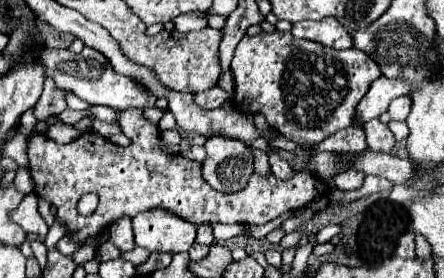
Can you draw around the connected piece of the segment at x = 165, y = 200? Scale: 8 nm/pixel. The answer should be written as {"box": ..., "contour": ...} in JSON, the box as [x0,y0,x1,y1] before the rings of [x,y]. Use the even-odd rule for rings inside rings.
{"box":[27,110,325,244],"contour":[[[119,110],[117,112],[117,124],[121,126],[121,132],[131,140],[129,146],[117,146],[111,140],[99,136],[97,132],[89,130],[83,132],[79,138],[75,138],[69,144],[57,144],[51,138],[47,138],[47,134],[35,132],[27,138],[27,158],[29,158],[29,172],[35,184],[35,194],[43,200],[47,200],[51,206],[57,208],[57,220],[65,226],[65,236],[69,236],[73,242],[77,244],[87,244],[87,242],[97,242],[103,232],[115,224],[119,218],[127,216],[127,218],[135,218],[139,212],[147,212],[147,210],[165,210],[171,212],[191,224],[207,224],[207,222],[223,222],[223,224],[267,224],[271,220],[275,220],[277,216],[285,214],[285,212],[293,212],[299,208],[305,208],[311,200],[315,200],[317,196],[321,196],[325,192],[323,182],[305,166],[305,160],[309,158],[307,152],[295,152],[297,156],[293,158],[293,170],[295,176],[291,180],[279,180],[275,176],[271,178],[263,178],[259,174],[253,174],[253,178],[249,180],[249,184],[241,190],[241,192],[229,192],[229,194],[221,194],[217,190],[213,190],[205,178],[201,178],[201,162],[189,160],[181,154],[169,154],[165,150],[161,150],[159,144],[159,130],[157,124],[153,124],[151,120],[147,120],[143,116],[143,110]],[[87,192],[95,192],[99,196],[99,206],[91,216],[81,216],[77,212],[77,202],[83,194]]]}

